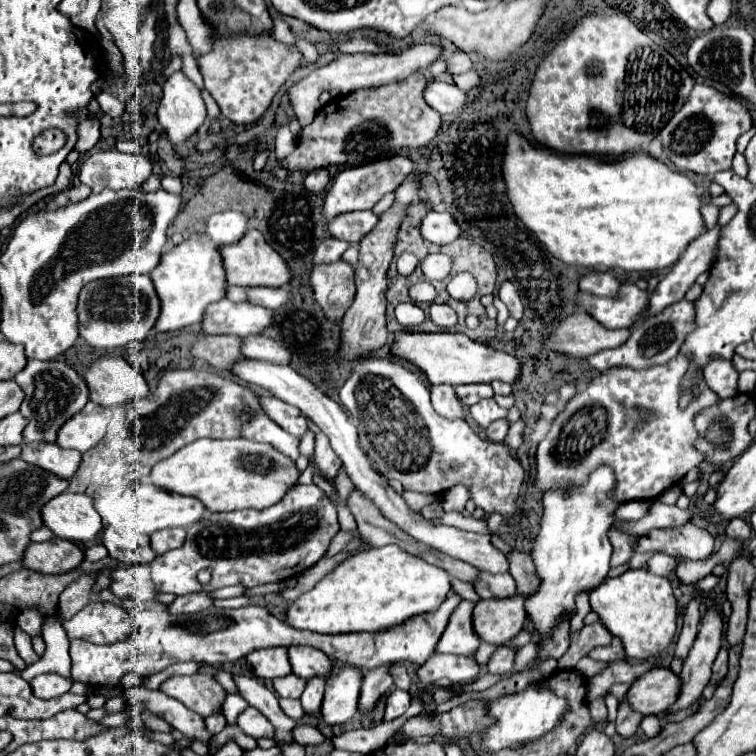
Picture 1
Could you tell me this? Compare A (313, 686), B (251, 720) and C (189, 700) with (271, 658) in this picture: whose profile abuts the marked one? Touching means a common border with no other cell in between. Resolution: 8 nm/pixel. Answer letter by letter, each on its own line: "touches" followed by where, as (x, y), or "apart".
A: apart
B: apart
C: apart

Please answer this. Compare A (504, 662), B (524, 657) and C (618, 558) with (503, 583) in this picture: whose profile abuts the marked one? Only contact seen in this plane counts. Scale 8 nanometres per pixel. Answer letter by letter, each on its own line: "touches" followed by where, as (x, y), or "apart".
A: apart
B: apart
C: apart

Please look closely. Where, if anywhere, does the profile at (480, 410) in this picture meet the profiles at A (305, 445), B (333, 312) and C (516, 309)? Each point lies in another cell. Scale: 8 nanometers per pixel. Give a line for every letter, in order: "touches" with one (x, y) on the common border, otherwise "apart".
A: apart
B: apart
C: apart

